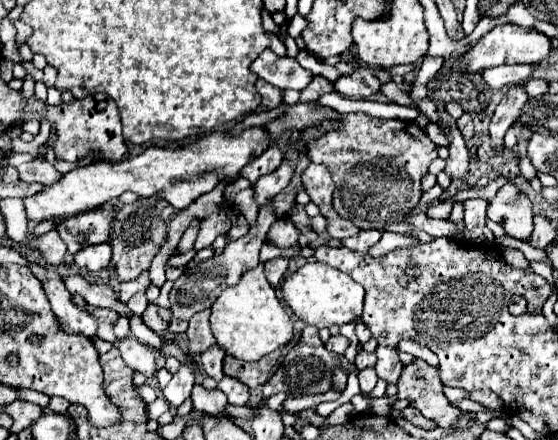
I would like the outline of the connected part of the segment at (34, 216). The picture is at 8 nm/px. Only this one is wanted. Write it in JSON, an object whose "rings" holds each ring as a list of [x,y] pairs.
{"rings":[[[250,127],[240,135],[228,131],[206,133],[190,145],[180,149],[160,149],[148,147],[136,157],[126,161],[100,161],[86,167],[76,167],[68,171],[62,181],[46,187],[42,193],[24,197],[26,215],[32,221],[44,221],[52,217],[72,217],[76,213],[90,211],[112,199],[118,199],[124,191],[134,191],[140,197],[160,195],[176,209],[186,209],[200,195],[210,193],[218,183],[232,183],[240,177],[244,165],[258,157],[270,145],[270,135],[262,127]]]}

